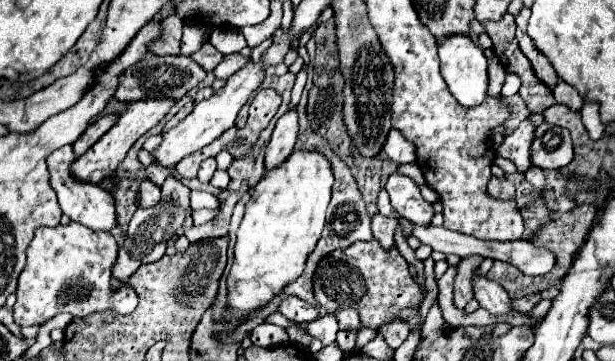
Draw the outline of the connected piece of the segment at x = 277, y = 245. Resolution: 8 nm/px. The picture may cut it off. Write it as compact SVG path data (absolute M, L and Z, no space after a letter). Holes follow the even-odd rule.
M285 112L277 120L265 148L265 170L271 172L255 186L245 206L245 216L237 230L235 262L227 276L227 330L235 330L235 326L245 322L255 310L269 304L287 284L295 282L303 274L307 256L315 250L321 236L331 198L333 172L325 156L305 150L293 152L297 130L297 112ZM285 160L287 164L283 164Z

